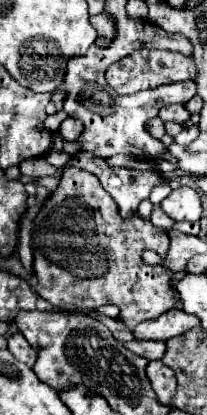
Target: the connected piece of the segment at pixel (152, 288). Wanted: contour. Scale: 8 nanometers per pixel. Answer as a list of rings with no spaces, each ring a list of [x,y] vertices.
[[[66,167],[62,171],[62,179],[56,191],[50,193],[44,207],[40,209],[36,217],[36,229],[32,233],[32,239],[36,245],[34,249],[34,271],[38,277],[36,293],[50,301],[58,309],[98,309],[100,305],[112,303],[120,307],[120,319],[128,329],[134,329],[138,323],[146,319],[156,319],[164,311],[176,307],[178,295],[172,289],[172,271],[164,265],[146,265],[142,261],[142,251],[152,249],[162,259],[166,259],[166,253],[170,249],[170,237],[164,229],[154,227],[150,221],[138,217],[138,223],[126,223],[120,217],[118,205],[110,197],[110,193],[104,191],[100,181],[82,169]]]

